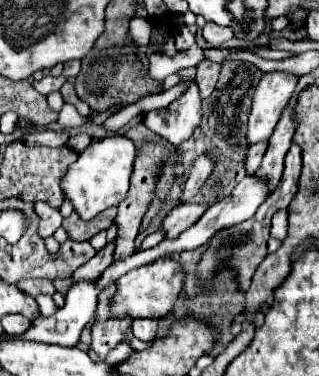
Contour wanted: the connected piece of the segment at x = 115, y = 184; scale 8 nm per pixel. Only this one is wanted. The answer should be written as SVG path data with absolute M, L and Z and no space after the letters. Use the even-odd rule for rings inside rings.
M119 134L105 136L93 142L83 154L79 154L79 160L67 168L67 174L63 176L61 182L63 196L73 204L73 212L77 212L79 218L83 220L91 220L99 212L117 206L129 190L133 158L135 158L135 144L127 136Z

